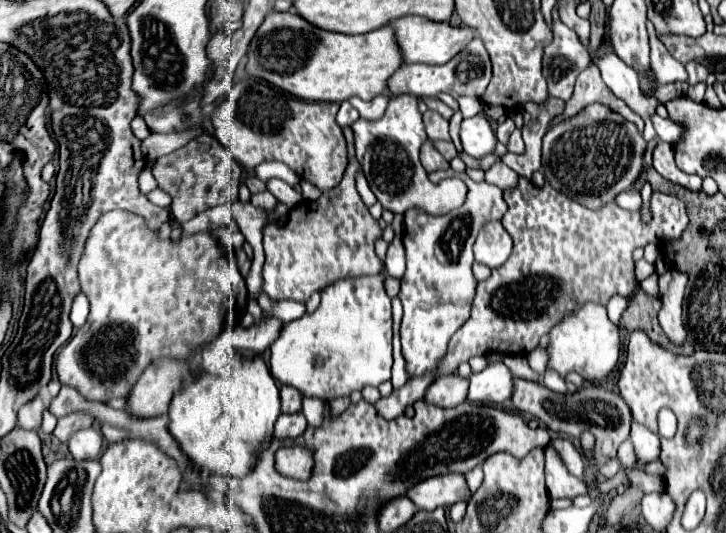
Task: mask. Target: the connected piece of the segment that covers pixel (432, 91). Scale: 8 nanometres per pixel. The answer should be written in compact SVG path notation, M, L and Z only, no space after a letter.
M474 38L474 42L470 42L470 46L466 46L466 50L462 50L462 54L456 54L450 62L446 62L442 66L404 64L402 70L398 70L398 74L394 74L394 78L390 78L390 92L392 92L392 96L414 94L418 98L434 98L440 92L448 92L454 98L462 98L462 96L480 98L490 82L490 76L492 76L492 66L490 66L486 48L482 46L480 38Z

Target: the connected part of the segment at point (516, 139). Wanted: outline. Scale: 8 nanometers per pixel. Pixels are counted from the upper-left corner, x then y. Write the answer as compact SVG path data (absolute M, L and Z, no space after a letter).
M516 128L510 135L507 148L510 152L515 154L523 154L525 151L525 145L522 140L521 131Z

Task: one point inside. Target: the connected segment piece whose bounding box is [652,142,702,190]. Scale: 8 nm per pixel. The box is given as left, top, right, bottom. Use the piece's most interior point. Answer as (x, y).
(663, 158)

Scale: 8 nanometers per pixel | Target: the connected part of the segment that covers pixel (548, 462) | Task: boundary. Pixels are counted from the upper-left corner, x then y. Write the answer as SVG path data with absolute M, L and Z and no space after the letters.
M547 446L545 448L545 481L550 498L576 498L588 493L588 487L582 478L572 476L558 453Z

